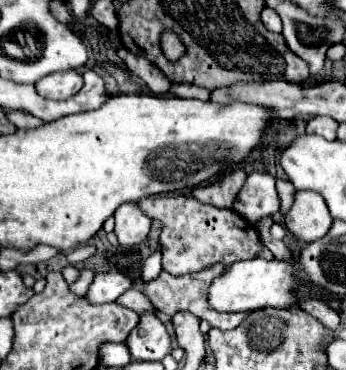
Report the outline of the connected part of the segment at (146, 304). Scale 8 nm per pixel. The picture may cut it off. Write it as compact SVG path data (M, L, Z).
M130 288L128 292L124 292L116 302L122 304L122 306L126 306L126 308L130 308L130 310L134 310L134 312L138 312L138 314L142 314L146 310L152 312L152 314L156 314L156 308L152 306L152 302L142 292L138 292L136 288Z

